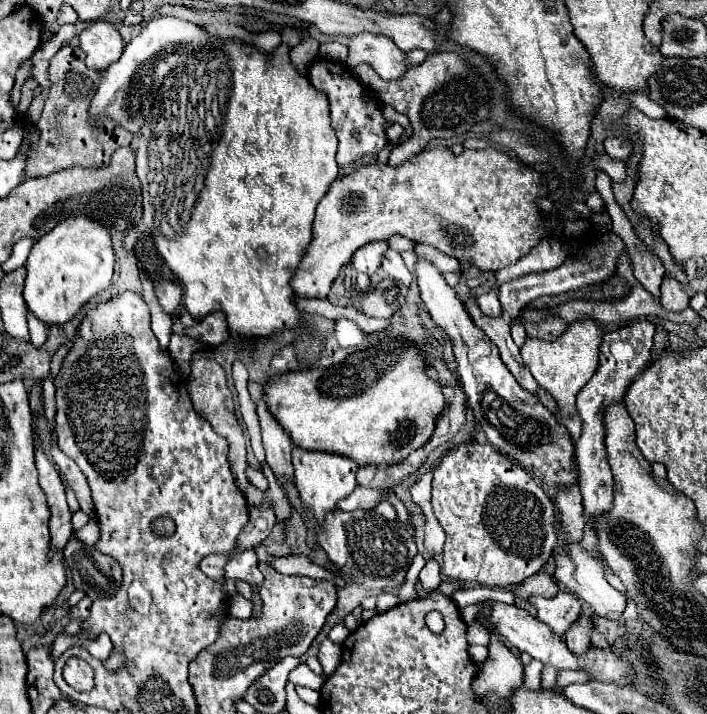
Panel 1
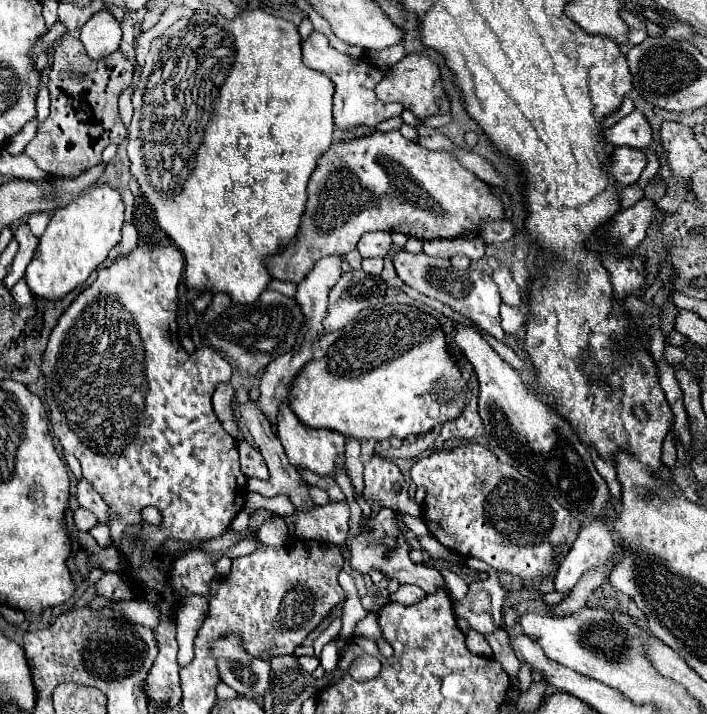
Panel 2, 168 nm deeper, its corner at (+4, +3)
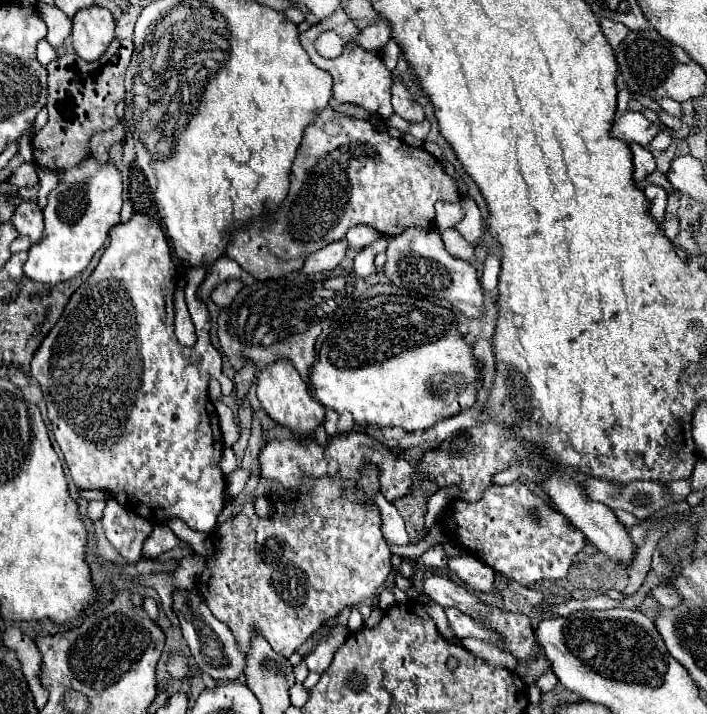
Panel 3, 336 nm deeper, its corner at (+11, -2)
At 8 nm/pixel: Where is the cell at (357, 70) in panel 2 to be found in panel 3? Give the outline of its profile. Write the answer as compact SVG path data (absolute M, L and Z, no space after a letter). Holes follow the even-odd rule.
M336 10L334 16L326 22L320 22L316 26L312 26L308 32L300 34L300 44L302 48L308 52L310 60L320 68L326 70L332 78L334 78L334 100L340 104L356 104L360 108L364 108L370 114L382 116L382 118L390 118L394 114L392 110L392 102L390 102L390 86L392 86L392 72L384 66L384 62L380 60L378 52L366 52L360 46L354 44L354 32L358 32L358 28L354 26L354 22L346 16L344 10ZM336 24L336 26L334 26ZM326 30L336 30L344 40L346 40L346 50L334 58L334 60L326 60L322 58L316 50L314 50L314 42L316 38L326 32Z

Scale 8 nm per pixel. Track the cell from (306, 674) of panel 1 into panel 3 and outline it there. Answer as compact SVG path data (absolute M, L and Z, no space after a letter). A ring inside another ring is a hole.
M334 628L332 636L330 636L328 640L320 642L320 644L314 648L314 652L306 656L306 660L304 660L304 662L306 662L308 670L322 674L322 672L328 668L328 664L332 662L334 652L340 648L340 644L346 640L346 636L348 636L348 634L350 634L350 632L348 632L348 628Z

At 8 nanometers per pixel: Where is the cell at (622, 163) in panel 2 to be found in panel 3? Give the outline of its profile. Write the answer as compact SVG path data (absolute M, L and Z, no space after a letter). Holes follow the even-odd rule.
M630 144L630 150L632 150L632 160L634 160L634 180L642 182L642 180L646 180L648 174L652 174L656 170L654 158L640 144Z

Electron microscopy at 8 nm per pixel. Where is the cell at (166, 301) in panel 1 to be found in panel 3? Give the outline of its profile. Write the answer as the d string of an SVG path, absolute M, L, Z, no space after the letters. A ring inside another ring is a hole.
M134 214L126 224L118 224L110 232L112 232L110 242L108 242L98 266L94 268L90 278L72 294L72 298L66 304L60 320L48 332L48 336L40 344L40 348L36 350L36 354L32 358L32 364L30 364L32 376L38 380L42 392L44 392L48 418L50 418L52 430L54 430L54 438L56 438L62 454L64 454L64 460L70 468L70 474L72 474L72 480L76 482L76 486L80 486L82 490L96 490L96 488L106 490L120 506L124 504L124 508L128 512L134 512L140 518L148 518L152 524L166 524L168 520L178 518L178 520L184 520L190 528L208 534L208 532L214 530L216 518L224 510L224 504L226 504L226 478L220 470L224 442L222 442L222 436L220 436L216 408L208 398L208 380L218 378L222 386L230 386L232 382L222 374L222 358L210 342L210 334L208 334L210 316L208 316L206 304L196 298L197 290L204 281L206 268L204 266L202 268L190 268L186 274L185 299L188 310L190 310L190 316L192 316L192 322L196 326L196 336L198 336L198 342L192 348L186 348L174 336L172 296L174 296L174 282L176 282L176 264L174 264L172 250L168 246L168 240L166 240L160 224L154 222L152 218L144 216L144 214Z

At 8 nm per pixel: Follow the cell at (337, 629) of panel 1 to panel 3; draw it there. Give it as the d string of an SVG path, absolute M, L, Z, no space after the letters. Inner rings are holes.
M176 590L174 592L174 610L180 618L180 628L184 640L190 646L190 652L200 666L202 672L210 674L216 682L244 682L244 668L246 668L246 654L240 652L236 638L232 636L226 624L218 622L208 606L204 604L198 590Z

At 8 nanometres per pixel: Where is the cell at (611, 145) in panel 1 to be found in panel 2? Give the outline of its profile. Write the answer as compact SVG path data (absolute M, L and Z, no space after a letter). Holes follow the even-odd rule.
M633 111L627 117L623 117L619 123L605 129L605 139L613 143L615 147L635 147L645 149L653 141L653 131L649 121L641 111Z

